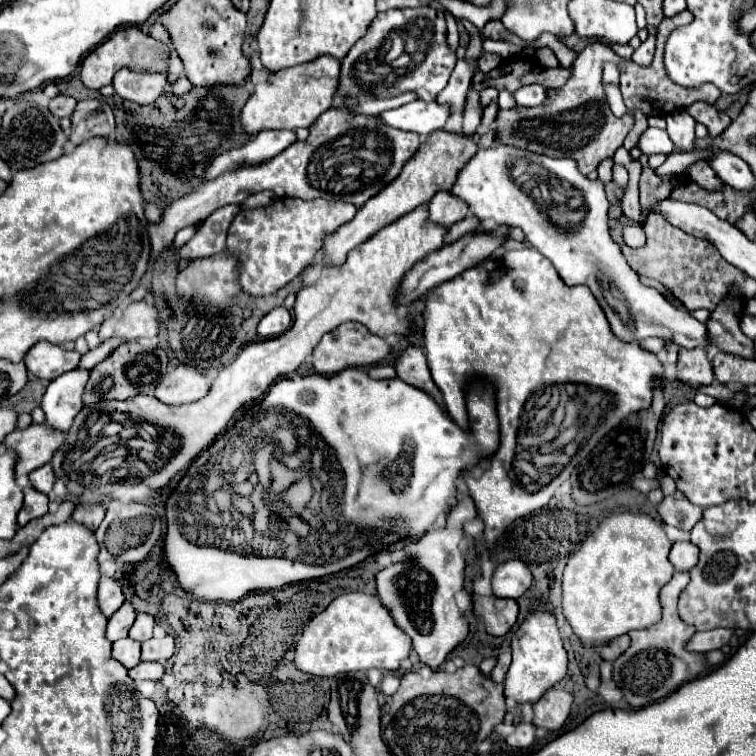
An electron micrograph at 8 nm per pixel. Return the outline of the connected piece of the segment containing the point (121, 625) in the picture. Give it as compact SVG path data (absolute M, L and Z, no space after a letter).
M129 601L123 603L121 609L117 609L111 617L109 617L109 625L107 625L107 637L111 641L117 641L117 639L123 639L129 635L129 629L135 621L135 609Z

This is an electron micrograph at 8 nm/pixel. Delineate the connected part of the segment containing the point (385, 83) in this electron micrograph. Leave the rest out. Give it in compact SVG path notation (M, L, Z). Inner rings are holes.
M435 7L389 9L383 13L377 13L365 37L361 37L357 45L351 47L351 51L341 59L337 95L339 97L373 95L381 99L391 99L407 91L415 91L417 99L429 103L429 101L435 101L437 93L447 85L449 75L455 67L455 61L457 61L457 55L455 51L451 51L447 43L447 23L445 23L445 13L441 9L435 9ZM397 39L399 39L399 47L395 45L395 59L393 59L393 53L389 51L393 47L393 41ZM405 39L407 39L407 49L405 49Z

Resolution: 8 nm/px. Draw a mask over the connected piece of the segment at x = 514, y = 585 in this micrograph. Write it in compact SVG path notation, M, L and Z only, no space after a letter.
M523 561L501 563L493 573L493 593L495 597L519 599L533 583L533 575Z

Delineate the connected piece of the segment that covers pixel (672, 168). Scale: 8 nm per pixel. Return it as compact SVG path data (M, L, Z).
M691 151L691 153L675 153L677 157L667 157L667 161L657 167L657 175L679 175L685 173L689 169L689 165L693 165L699 159L707 159L707 151Z

